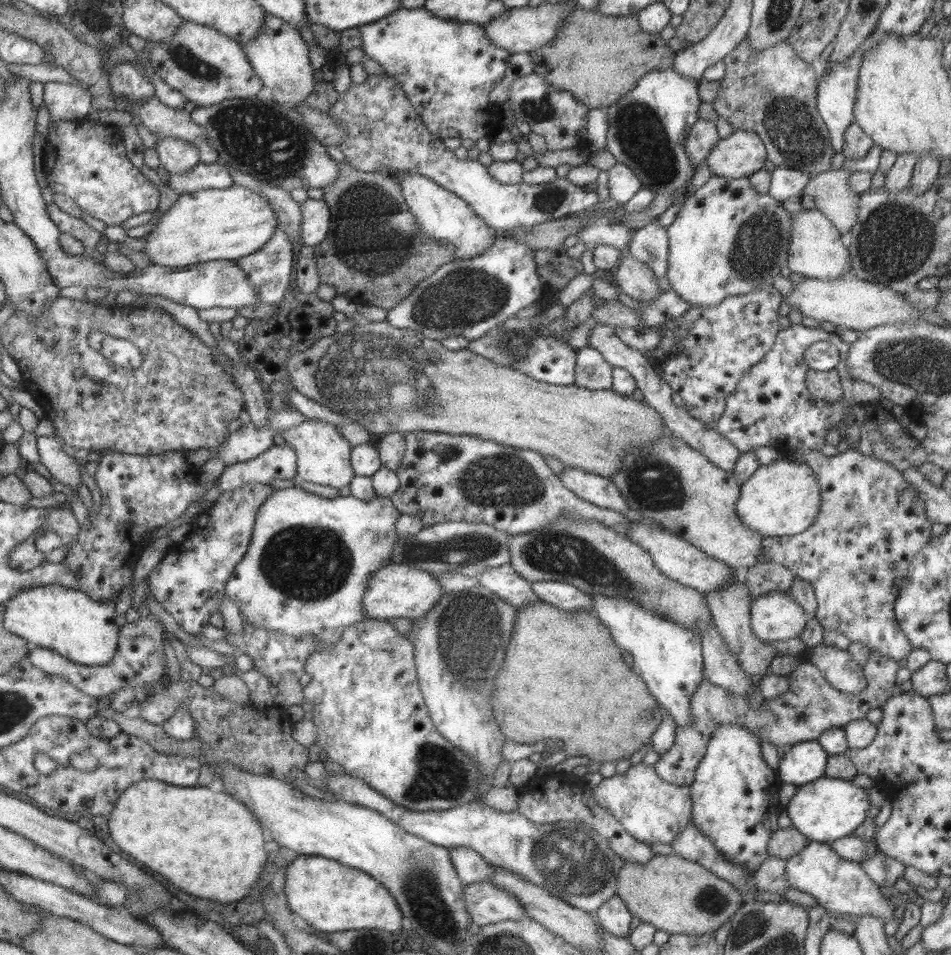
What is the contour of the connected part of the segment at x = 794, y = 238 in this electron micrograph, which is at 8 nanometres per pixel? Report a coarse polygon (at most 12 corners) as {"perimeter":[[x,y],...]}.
{"perimeter":[[814,208],[791,213],[786,266],[833,280],[849,272],[844,237]]}

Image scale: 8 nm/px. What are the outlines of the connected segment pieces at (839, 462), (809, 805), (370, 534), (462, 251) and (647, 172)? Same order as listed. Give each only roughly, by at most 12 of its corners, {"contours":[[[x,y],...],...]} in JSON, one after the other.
{"contours":[[[795,448],[814,522],[759,563],[809,582],[826,630],[891,660],[894,616],[932,537],[902,471]],[[825,776],[785,805],[813,843],[849,836],[869,807],[864,787]],[[276,490],[224,593],[320,651],[369,620],[389,497]],[[391,175],[420,229],[451,245],[480,255],[489,228],[464,200],[423,175]],[[643,74],[605,107],[607,152],[654,195],[685,191],[695,81]]]}

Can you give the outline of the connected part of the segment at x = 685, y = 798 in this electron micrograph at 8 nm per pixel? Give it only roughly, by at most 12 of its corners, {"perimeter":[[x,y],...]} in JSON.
{"perimeter":[[633,764],[592,797],[639,842],[690,822],[688,786]]}

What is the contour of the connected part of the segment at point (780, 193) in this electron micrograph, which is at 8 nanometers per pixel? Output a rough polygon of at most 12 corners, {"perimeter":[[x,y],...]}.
{"perimeter":[[775,166],[768,195],[782,201],[801,197],[809,174]]}

